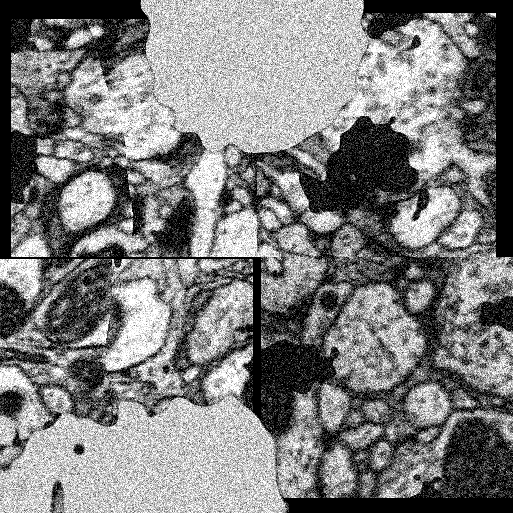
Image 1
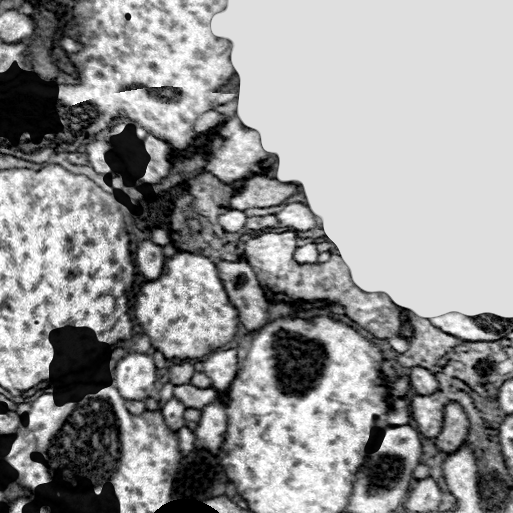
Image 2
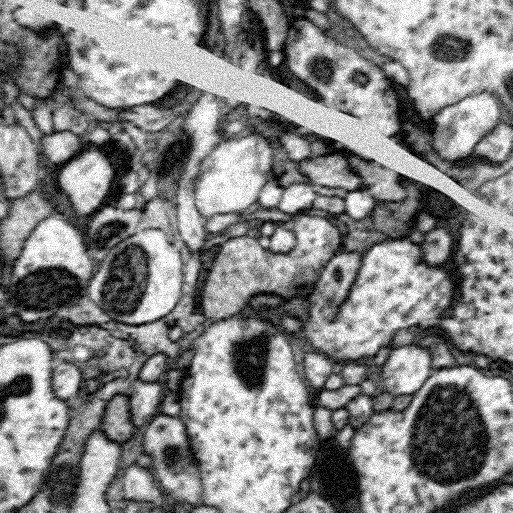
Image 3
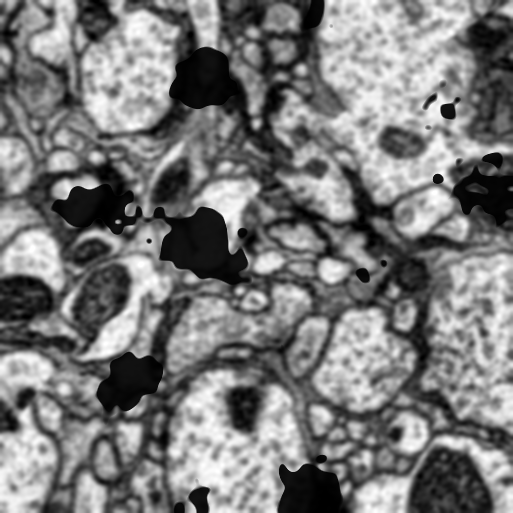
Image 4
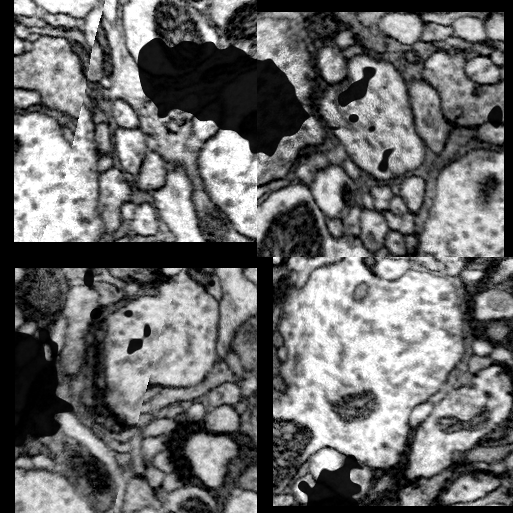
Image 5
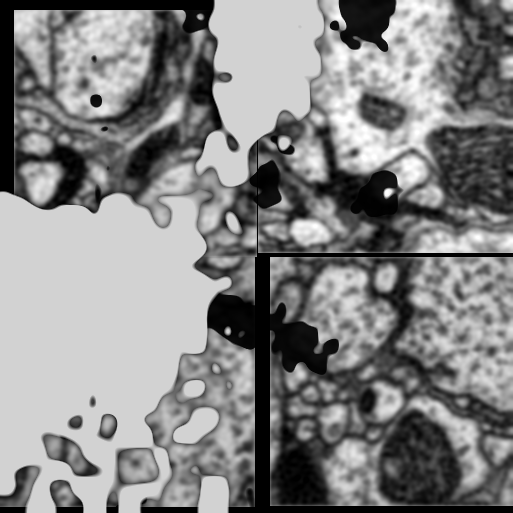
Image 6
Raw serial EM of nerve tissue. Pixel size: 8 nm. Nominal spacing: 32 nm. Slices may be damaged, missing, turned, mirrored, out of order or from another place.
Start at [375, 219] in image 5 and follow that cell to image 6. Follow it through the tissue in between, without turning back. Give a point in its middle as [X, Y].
[332, 417]

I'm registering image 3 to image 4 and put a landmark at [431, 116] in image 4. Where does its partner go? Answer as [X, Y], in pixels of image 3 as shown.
[482, 19]

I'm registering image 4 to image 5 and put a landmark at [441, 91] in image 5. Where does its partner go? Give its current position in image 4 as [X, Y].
[295, 323]

